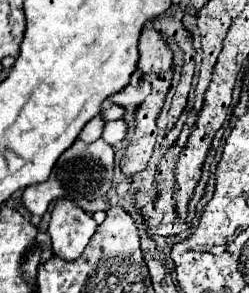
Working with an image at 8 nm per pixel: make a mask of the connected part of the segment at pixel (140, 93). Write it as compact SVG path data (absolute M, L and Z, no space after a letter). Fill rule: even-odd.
M140 79L130 83L128 87L124 87L124 91L118 91L116 95L112 95L110 99L116 103L116 105L122 105L124 109L136 109L148 95L150 95L150 83Z

